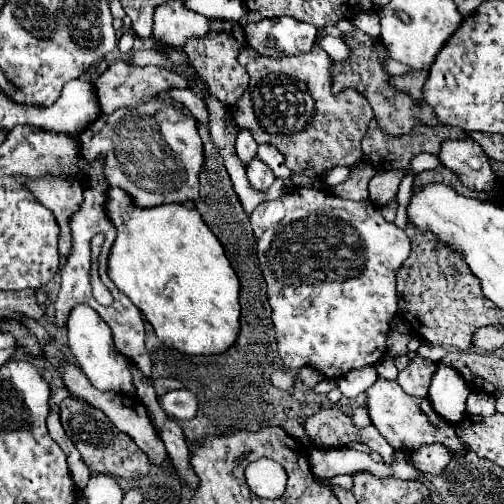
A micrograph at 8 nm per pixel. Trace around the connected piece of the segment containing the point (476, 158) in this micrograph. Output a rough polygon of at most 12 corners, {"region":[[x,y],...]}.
{"region":[[445,140],[439,160],[475,192],[499,190],[483,148]]}

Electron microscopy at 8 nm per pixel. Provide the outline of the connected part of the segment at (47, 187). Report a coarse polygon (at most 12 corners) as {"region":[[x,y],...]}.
{"region":[[57,178],[25,186],[61,226],[59,252],[71,252],[69,220],[81,208],[83,188]]}

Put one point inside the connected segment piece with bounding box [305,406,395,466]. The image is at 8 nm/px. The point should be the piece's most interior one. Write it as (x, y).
(330, 428)

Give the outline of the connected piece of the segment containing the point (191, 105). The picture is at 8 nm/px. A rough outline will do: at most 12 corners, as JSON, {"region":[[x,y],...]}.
{"region":[[187,88],[171,90],[171,98],[183,104],[197,124],[209,130],[205,104]]}

